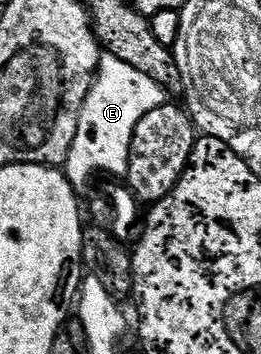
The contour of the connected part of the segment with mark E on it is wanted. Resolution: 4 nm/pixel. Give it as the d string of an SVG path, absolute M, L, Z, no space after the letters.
M107 54L98 64L98 74L80 109L76 141L72 141L72 149L64 164L70 184L75 189L82 189L97 171L103 171L102 175L106 177L125 177L136 125L140 125L142 118L152 113L152 109L161 107L167 99L167 92L159 83L152 81L152 77L144 77L144 73L132 69L132 65L124 65L124 61L115 55Z

